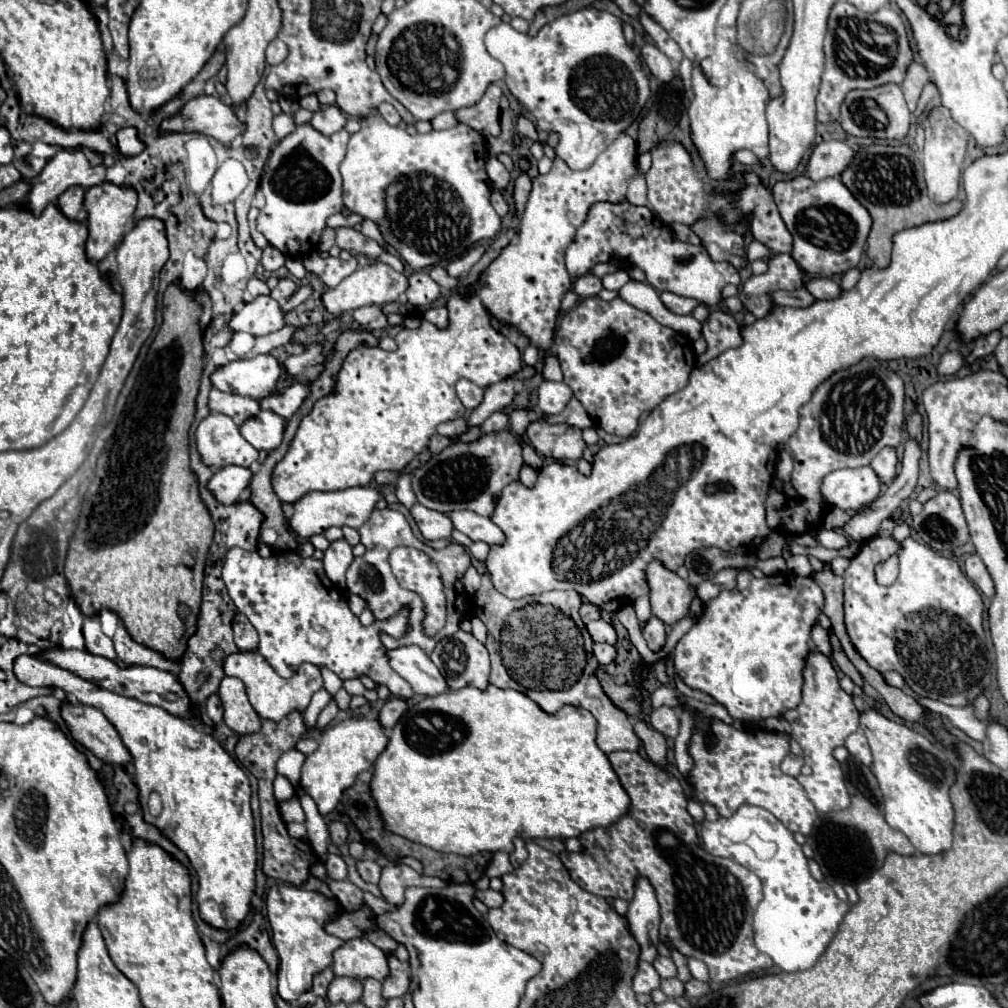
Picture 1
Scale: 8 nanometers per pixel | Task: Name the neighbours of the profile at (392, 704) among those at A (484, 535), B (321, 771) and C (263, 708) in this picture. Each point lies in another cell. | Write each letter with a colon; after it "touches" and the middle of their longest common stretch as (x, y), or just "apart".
A: apart
B: touches (381, 725)
C: apart

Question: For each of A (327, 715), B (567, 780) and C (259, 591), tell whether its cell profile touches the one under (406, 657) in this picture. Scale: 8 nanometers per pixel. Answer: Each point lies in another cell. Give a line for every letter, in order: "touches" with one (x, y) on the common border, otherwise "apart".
A: apart
B: touches (433, 695)
C: touches (399, 674)

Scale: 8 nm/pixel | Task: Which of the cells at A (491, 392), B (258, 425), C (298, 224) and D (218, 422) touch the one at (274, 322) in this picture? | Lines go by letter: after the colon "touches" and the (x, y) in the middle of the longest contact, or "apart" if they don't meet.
A: apart
B: apart
C: apart
D: apart

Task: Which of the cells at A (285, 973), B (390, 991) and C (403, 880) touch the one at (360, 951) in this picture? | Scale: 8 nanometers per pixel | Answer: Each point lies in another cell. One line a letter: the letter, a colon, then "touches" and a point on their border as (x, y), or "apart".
A: touches (333, 951)
B: touches (388, 969)
C: apart

